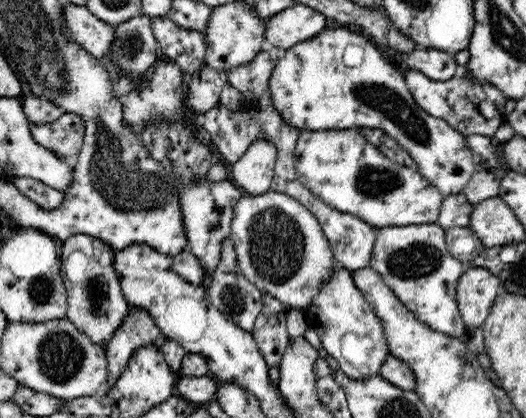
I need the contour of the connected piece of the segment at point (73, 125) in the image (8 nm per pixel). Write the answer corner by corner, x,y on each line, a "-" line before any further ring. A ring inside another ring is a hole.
63,112
63,115
52,124
30,124
31,134
37,144
50,149
54,154
63,158
77,156
84,142
85,123
81,121
81,116
73,113

